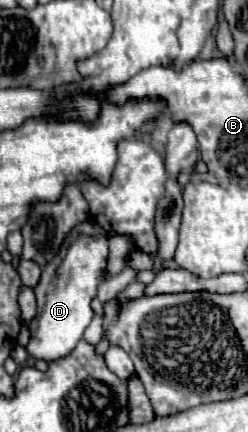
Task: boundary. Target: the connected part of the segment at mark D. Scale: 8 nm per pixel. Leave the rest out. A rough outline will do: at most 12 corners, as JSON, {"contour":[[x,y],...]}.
{"contour":[[79,224],[43,268],[25,346],[71,354],[95,312],[107,236]]}

